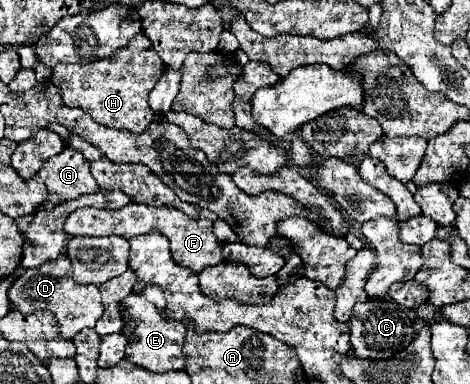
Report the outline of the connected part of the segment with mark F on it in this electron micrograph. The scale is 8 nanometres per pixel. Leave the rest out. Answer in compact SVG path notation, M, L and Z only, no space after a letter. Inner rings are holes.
M128 204L120 210L98 210L98 208L80 208L74 210L66 222L64 230L70 236L124 236L132 238L147 234L152 230L162 230L172 248L172 260L178 266L184 266L196 274L200 274L208 266L216 266L222 262L222 242L212 232L212 220L192 220L178 208L168 206L151 207L146 204Z

